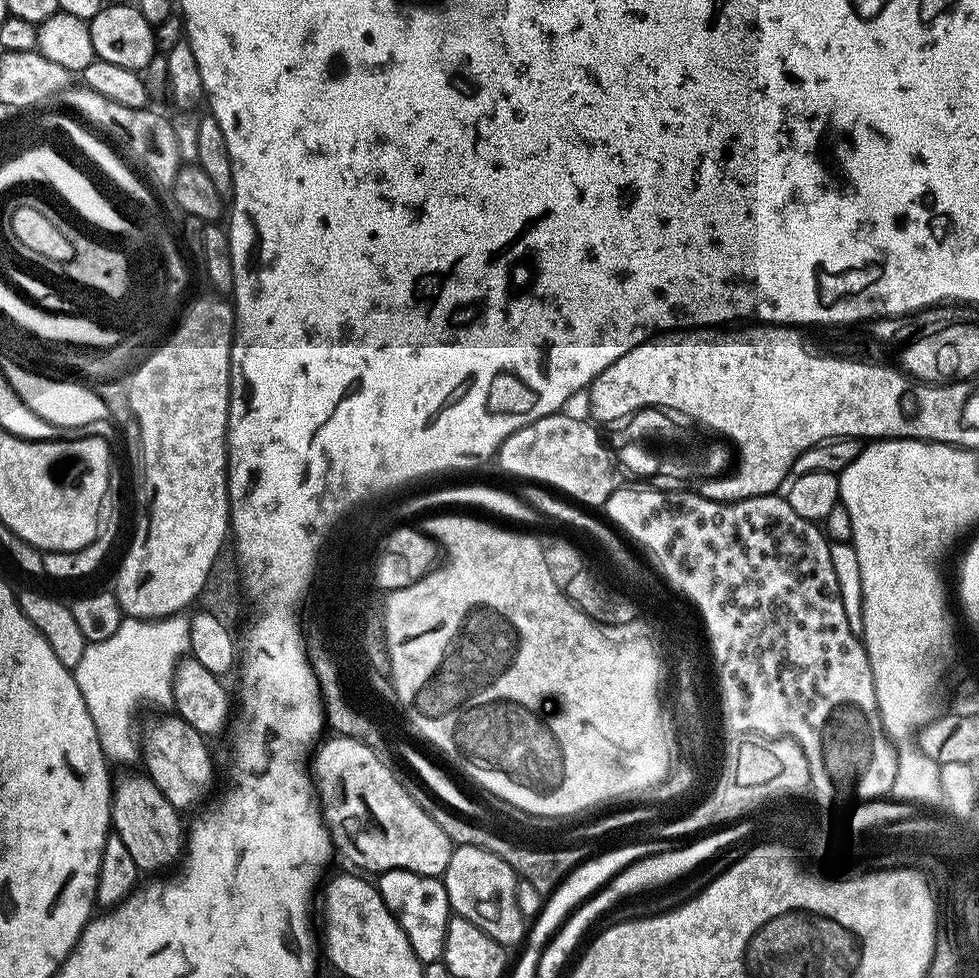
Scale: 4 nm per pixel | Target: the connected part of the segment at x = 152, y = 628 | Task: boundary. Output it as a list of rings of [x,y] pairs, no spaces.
[[[184,614],[163,618],[125,618],[102,642],[89,644],[82,662],[74,670],[76,685],[94,718],[98,742],[105,757],[113,765],[128,764],[138,754],[138,736],[132,729],[132,719],[143,704],[172,704],[172,680],[177,665],[189,651],[190,620]]]

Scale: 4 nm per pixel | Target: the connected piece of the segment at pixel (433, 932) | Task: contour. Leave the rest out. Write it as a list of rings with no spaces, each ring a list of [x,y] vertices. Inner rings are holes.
[[[391,868],[388,872],[379,873],[378,887],[384,904],[396,915],[396,921],[402,926],[406,938],[410,938],[410,946],[416,957],[422,962],[441,959],[450,919],[448,895],[443,879]]]

